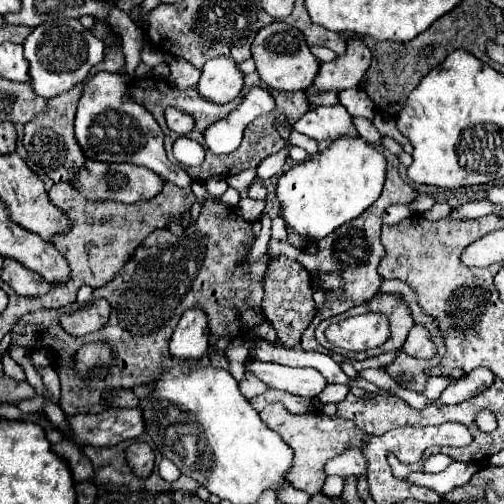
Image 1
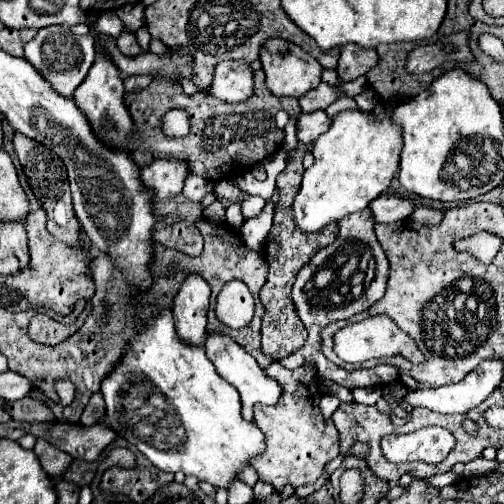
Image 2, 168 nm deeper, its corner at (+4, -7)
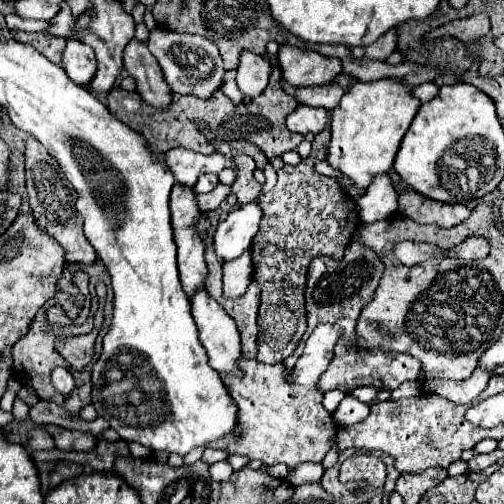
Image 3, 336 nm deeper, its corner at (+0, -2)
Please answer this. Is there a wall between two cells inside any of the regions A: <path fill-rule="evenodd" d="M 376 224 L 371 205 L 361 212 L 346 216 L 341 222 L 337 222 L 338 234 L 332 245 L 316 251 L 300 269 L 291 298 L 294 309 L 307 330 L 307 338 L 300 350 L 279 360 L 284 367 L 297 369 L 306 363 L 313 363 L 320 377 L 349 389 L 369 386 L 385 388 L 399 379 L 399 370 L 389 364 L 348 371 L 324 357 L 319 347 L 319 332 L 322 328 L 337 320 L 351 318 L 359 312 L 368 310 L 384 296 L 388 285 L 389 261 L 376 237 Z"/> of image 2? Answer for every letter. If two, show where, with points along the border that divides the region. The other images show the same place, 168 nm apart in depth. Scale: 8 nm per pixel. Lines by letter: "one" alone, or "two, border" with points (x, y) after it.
A: one

